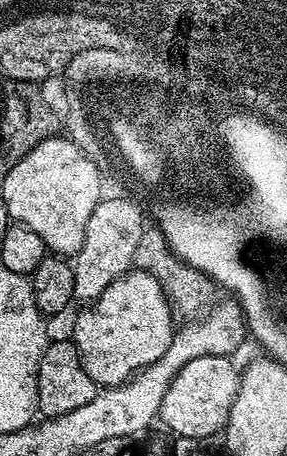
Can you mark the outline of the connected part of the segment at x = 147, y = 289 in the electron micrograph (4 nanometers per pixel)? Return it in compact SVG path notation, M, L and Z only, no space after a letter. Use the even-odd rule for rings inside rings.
M130 269L129 273L102 290L77 318L71 341L76 346L87 376L98 387L120 386L134 377L135 372L160 361L175 333L174 311L165 297L165 287L145 270Z

